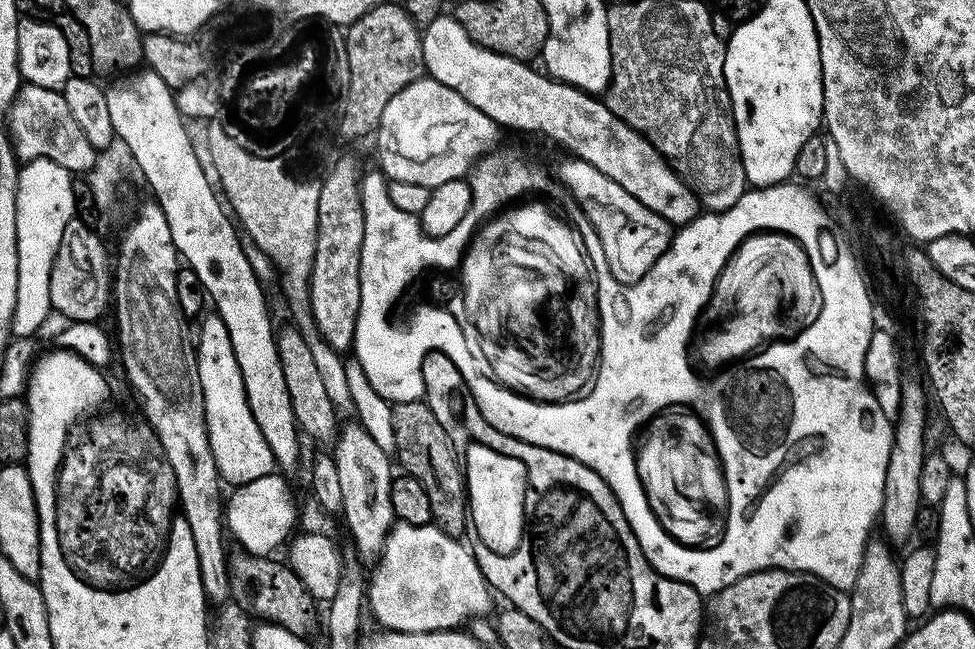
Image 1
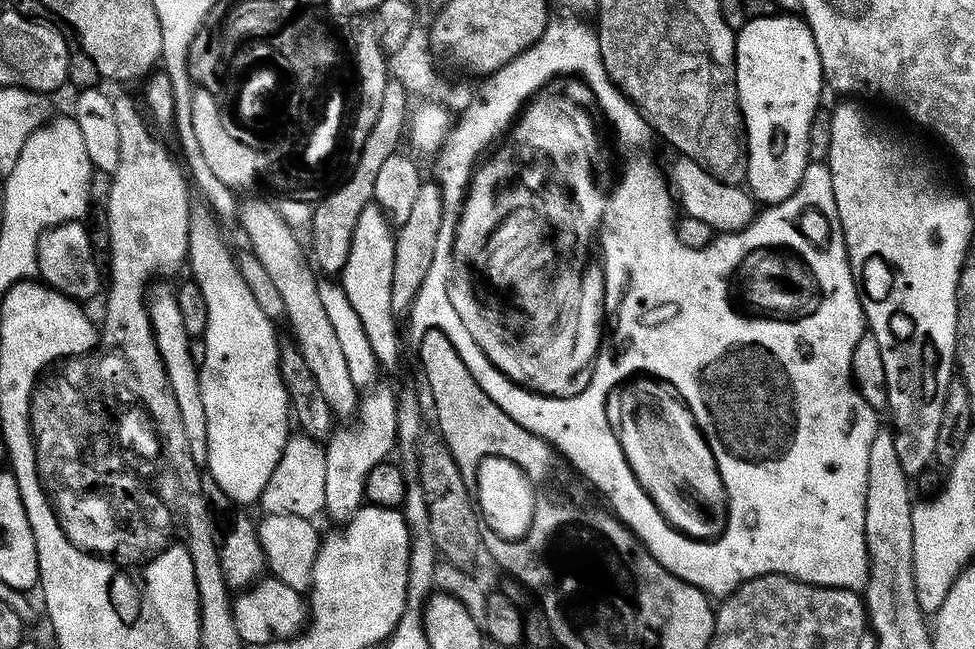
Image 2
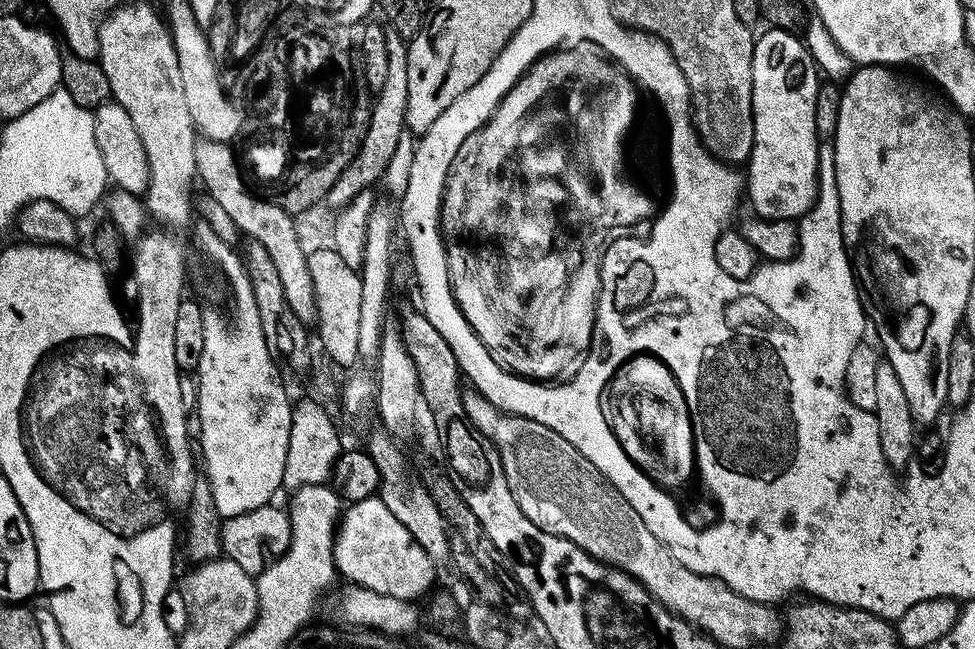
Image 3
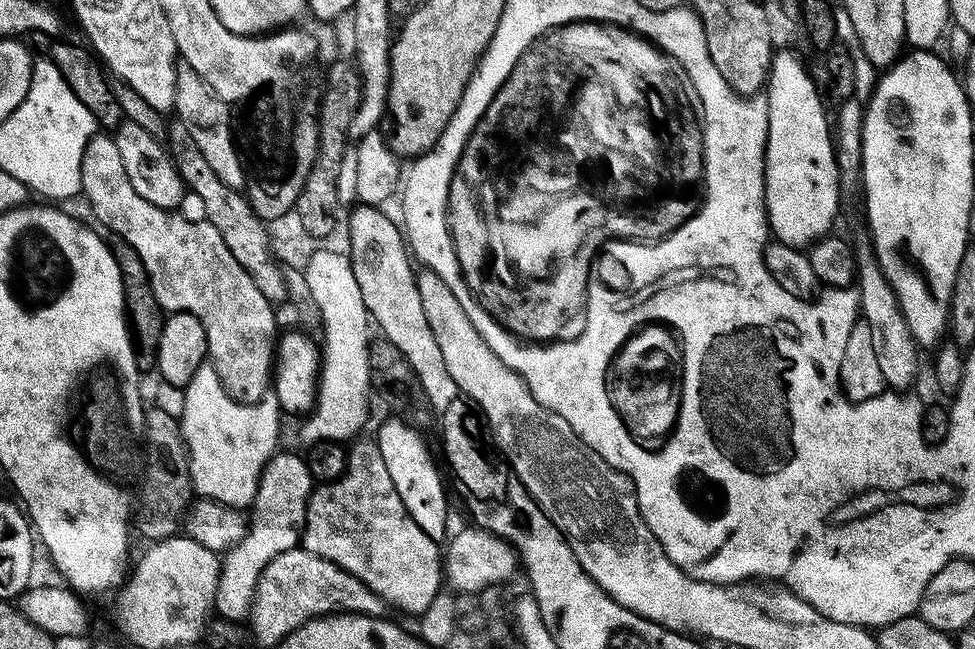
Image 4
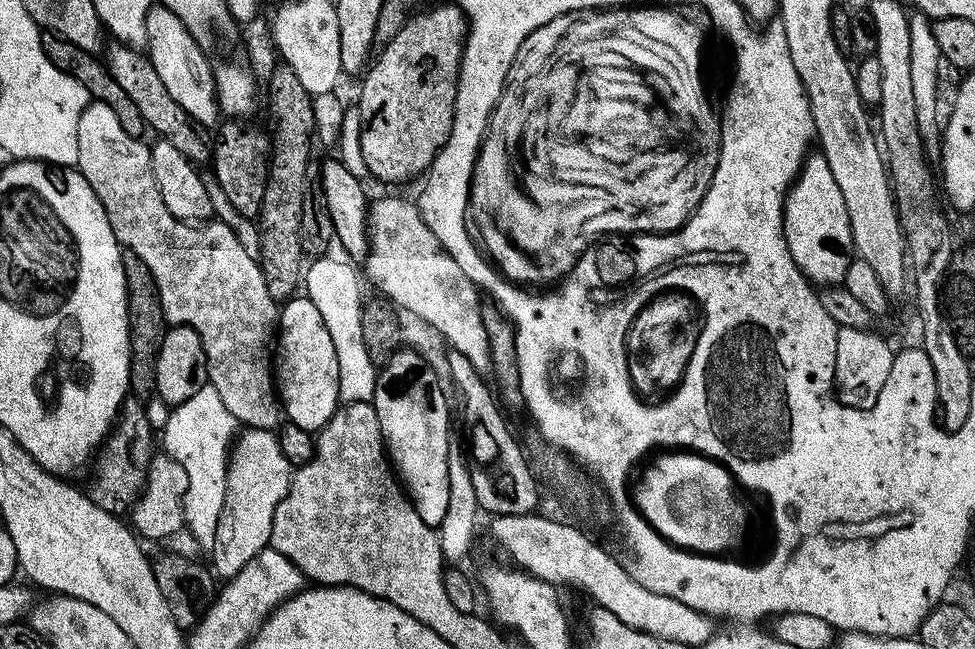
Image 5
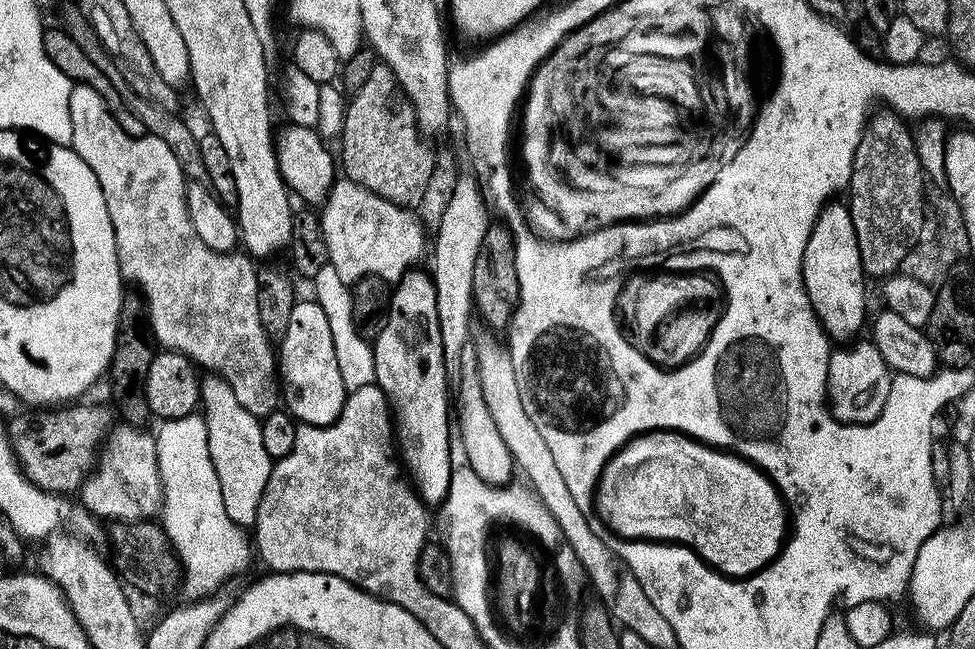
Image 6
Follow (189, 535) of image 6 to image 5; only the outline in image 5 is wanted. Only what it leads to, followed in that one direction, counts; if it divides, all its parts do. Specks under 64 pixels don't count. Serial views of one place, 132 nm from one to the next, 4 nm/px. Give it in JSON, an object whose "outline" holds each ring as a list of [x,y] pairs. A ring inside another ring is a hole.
{"outline":[[[205,386],[194,394],[194,398],[186,398],[186,402],[175,405],[171,409],[168,421],[164,424],[164,448],[167,455],[172,456],[186,470],[188,489],[184,495],[184,528],[192,531],[192,536],[204,547],[204,550],[211,549],[214,542],[214,534],[218,530],[218,518],[222,514],[224,496],[226,490],[226,474],[228,473],[228,458],[230,449],[238,435],[238,421],[234,414],[223,406],[221,398],[216,389]]]}

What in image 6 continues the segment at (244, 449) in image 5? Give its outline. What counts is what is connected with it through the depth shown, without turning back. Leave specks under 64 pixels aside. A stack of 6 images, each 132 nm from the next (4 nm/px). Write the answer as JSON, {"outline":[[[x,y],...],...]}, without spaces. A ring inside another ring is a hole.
{"outline":[[[215,374],[203,377],[200,394],[210,458],[218,474],[218,486],[222,486],[226,514],[230,514],[230,518],[241,526],[255,525],[258,502],[266,490],[266,482],[270,482],[274,463],[270,454],[266,454],[266,446],[262,442],[260,420],[250,414],[250,410],[246,410],[238,398],[234,398],[232,387]]]}

